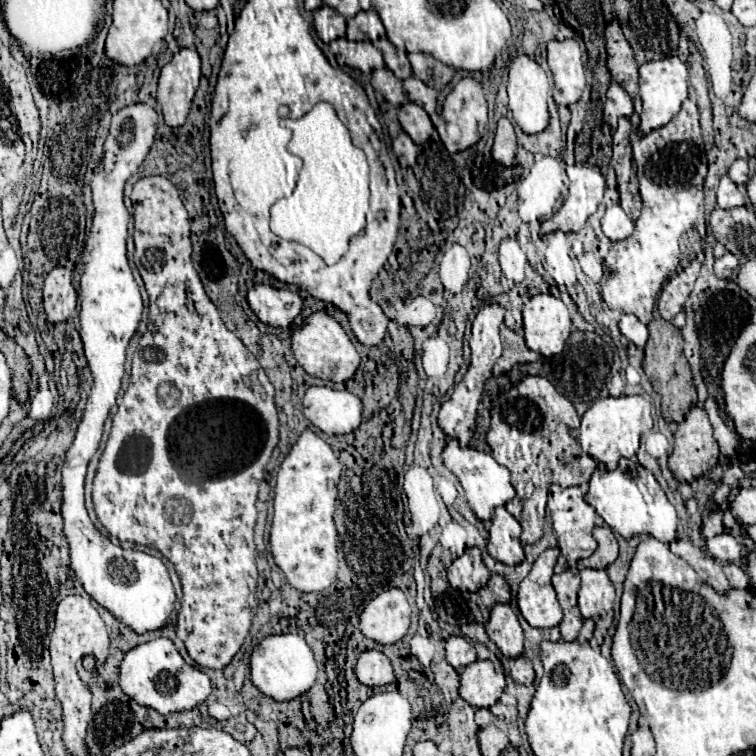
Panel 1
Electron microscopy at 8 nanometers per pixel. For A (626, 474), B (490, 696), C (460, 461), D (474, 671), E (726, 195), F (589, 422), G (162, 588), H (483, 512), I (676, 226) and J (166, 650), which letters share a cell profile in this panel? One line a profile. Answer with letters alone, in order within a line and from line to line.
A
B D
C H
E
F
G
I
J

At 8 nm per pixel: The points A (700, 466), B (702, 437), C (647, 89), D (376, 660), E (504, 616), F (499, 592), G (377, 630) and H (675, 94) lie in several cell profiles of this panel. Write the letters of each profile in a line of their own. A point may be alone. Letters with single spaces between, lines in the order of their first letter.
A B
C H
D
E
F
G

